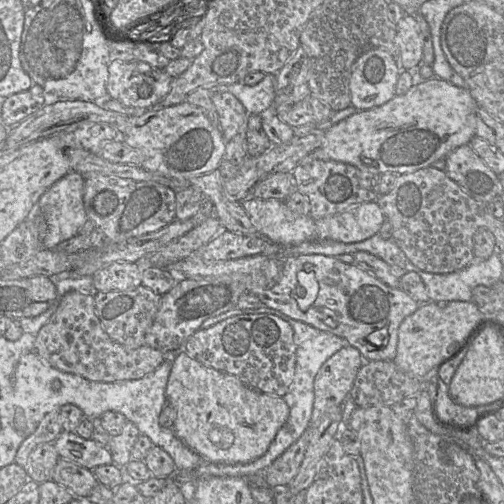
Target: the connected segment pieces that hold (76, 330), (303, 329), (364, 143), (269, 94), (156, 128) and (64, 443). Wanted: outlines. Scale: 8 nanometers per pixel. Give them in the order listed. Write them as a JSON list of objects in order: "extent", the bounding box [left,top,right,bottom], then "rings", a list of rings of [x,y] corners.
[{"extent":[35,291,176,383],"rings":[[[69,291],[61,299],[56,312],[36,334],[35,353],[52,367],[95,382],[112,383],[136,380],[157,369],[176,353],[165,353],[147,344],[129,349],[105,332],[97,316],[93,294]]]},{"extent":[193,307,350,484],"rings":[[[259,307],[259,308],[248,308],[240,309],[233,308],[227,312],[224,312],[220,315],[208,318],[201,325],[201,329],[208,329],[213,325],[228,319],[230,317],[238,315],[247,315],[247,314],[273,314],[279,318],[288,322],[294,333],[294,344],[296,346],[296,368],[294,374],[294,380],[290,386],[288,392],[282,397],[289,407],[289,418],[287,422],[280,428],[276,434],[274,440],[269,446],[267,452],[259,457],[258,459],[245,463],[245,466],[238,467],[214,467],[214,466],[205,466],[207,469],[199,470],[193,478],[193,484],[196,480],[204,477],[240,477],[252,475],[267,469],[272,463],[279,458],[290,446],[298,441],[298,439],[303,435],[308,426],[310,425],[310,420],[313,413],[314,406],[314,380],[315,377],[321,368],[321,366],[336,352],[346,346],[350,346],[349,342],[345,338],[341,338],[332,333],[319,330],[307,323],[302,321],[295,320],[288,315],[282,313],[279,310],[268,308],[268,307]]]},{"extent":[308,76,478,173],"rings":[[[434,76],[421,84],[413,85],[404,95],[395,95],[381,106],[358,111],[333,125],[324,131],[321,146],[308,156],[351,164],[372,173],[412,173],[439,159],[445,159],[456,148],[469,144],[476,136],[477,108],[478,104],[467,88],[457,87]]]},{"extent":[227,74,275,115],"rings":[[[266,74],[264,79],[254,86],[244,83],[228,85],[227,92],[242,103],[248,115],[260,115],[274,104],[275,81],[275,74]]]},{"extent":[118,101,226,180],"rings":[[[186,101],[170,107],[155,106],[140,116],[129,117],[128,133],[118,139],[143,154],[142,168],[177,180],[189,180],[218,169],[226,150],[220,128],[211,124],[203,109]]]},{"extent":[53,431,113,470],"rings":[[[63,431],[53,442],[60,458],[69,460],[86,469],[94,470],[102,465],[113,464],[108,448],[92,439],[86,440],[76,432]]]}]

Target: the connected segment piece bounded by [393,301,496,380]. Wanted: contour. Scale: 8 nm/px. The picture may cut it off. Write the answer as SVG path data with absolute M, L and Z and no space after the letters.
M430 301L420 304L419 308L407 316L399 326L397 351L393 362L409 375L420 380L427 379L434 375L442 359L457 351L475 328L493 317L496 318L496 315L485 316L473 301Z

